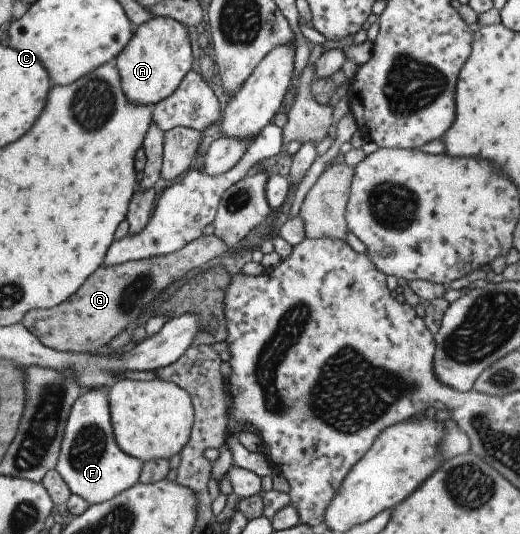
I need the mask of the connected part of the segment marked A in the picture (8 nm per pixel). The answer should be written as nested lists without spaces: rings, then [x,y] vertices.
[[[152,16],[148,21],[133,27],[131,38],[115,55],[114,61],[127,100],[152,107],[168,97],[192,67],[186,27],[168,16]]]

